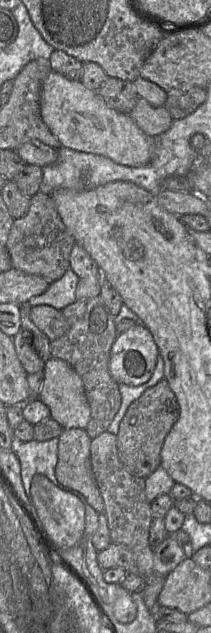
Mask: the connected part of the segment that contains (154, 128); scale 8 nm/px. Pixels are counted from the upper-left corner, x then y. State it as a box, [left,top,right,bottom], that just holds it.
[129,98,173,137]

